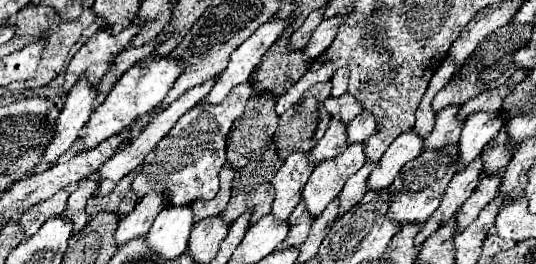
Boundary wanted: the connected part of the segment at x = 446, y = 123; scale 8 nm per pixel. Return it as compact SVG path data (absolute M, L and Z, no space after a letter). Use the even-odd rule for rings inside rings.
M448 108L436 114L434 130L424 138L424 152L426 150L440 150L444 146L454 146L460 138L460 126L462 122L456 120L458 108Z

